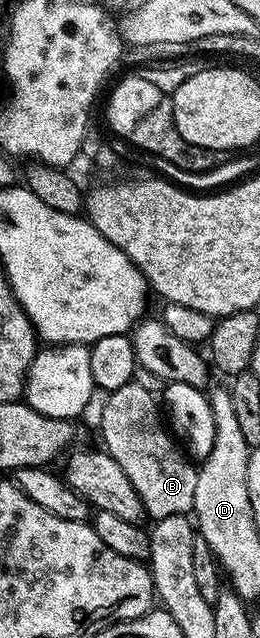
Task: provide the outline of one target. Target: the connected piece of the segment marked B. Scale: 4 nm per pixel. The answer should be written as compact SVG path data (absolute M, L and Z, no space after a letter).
M131 381L120 389L109 392L100 434L106 442L105 452L124 469L125 476L139 494L151 520L157 521L173 515L189 516L193 512L198 467L191 462L187 452L168 430L159 400L158 403L154 400L154 395L148 388L141 387L138 381Z

